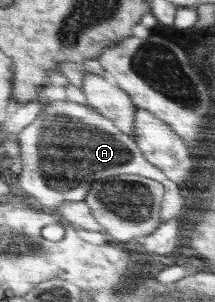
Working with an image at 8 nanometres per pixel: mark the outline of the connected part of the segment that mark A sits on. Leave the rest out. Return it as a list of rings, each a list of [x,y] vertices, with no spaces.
[[[49,101],[45,111],[18,133],[17,144],[21,151],[19,163],[23,165],[19,174],[19,179],[23,183],[23,191],[35,197],[43,209],[57,209],[65,202],[84,201],[94,183],[104,178],[137,175],[161,184],[168,179],[161,169],[145,160],[145,156],[127,133],[123,133],[111,119],[105,117],[97,109],[85,104],[71,103],[71,101]]]

